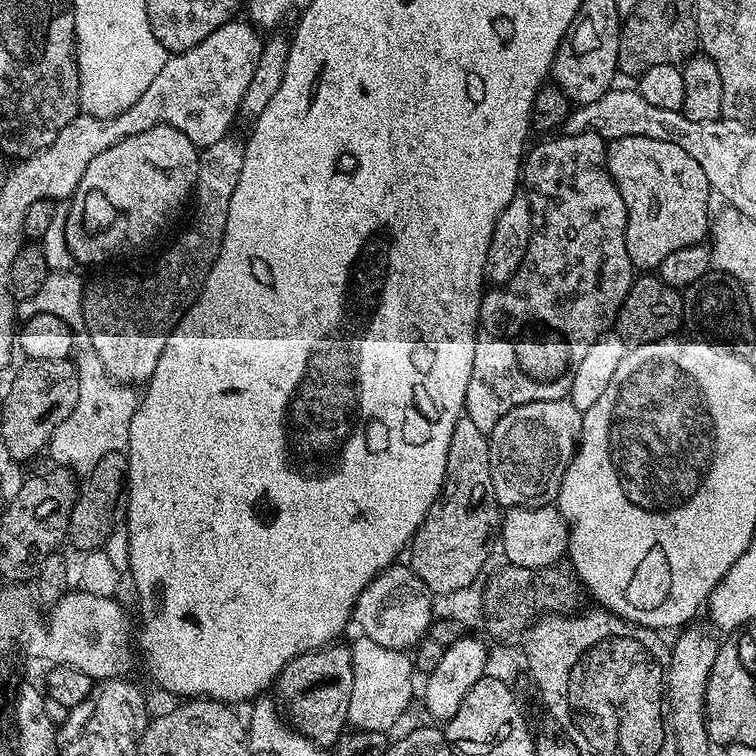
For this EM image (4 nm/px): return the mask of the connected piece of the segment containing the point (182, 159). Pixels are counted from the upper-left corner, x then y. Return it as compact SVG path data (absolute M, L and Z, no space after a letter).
M155 124L150 130L142 130L142 134L130 134L130 138L122 138L122 142L110 146L110 150L102 150L102 154L86 166L86 174L82 174L82 182L78 182L67 205L64 240L73 258L80 264L104 264L107 260L142 251L171 222L172 215L187 200L189 203L196 187L199 165L200 152L196 144L190 142L182 130L165 124Z

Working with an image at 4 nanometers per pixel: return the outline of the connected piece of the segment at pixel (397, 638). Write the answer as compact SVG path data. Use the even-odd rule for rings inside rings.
M397 562L375 576L366 590L358 594L356 605L352 608L352 620L360 627L359 631L370 638L370 642L378 642L378 646L399 652L412 650L433 622L431 599L433 597L421 584L416 571L407 563Z

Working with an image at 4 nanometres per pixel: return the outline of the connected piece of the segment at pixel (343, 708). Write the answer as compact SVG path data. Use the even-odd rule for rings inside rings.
M333 643L327 648L316 648L293 658L280 671L274 685L280 691L279 699L288 703L291 723L297 732L313 740L319 748L331 749L346 731L350 710L350 690L354 686L354 666L351 647Z

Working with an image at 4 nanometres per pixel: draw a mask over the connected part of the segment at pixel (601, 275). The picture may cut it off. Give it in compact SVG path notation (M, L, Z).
M593 132L582 134L556 134L551 138L544 138L541 144L533 143L527 149L522 165L522 188L530 202L532 211L532 233L530 246L524 255L522 266L507 284L483 293L480 301L480 319L476 322L476 345L474 346L474 370L470 370L470 386L466 386L464 411L485 434L492 432L494 426L507 412L522 406L526 402L542 402L543 400L563 400L572 388L572 377L569 375L582 358L586 358L586 350L594 346L594 342L605 335L615 325L616 316L620 313L622 302L630 290L634 279L634 269L630 262L630 254L626 254L626 202L622 202L622 194L618 194L618 186L614 186L612 176L608 172L608 145L605 140Z

